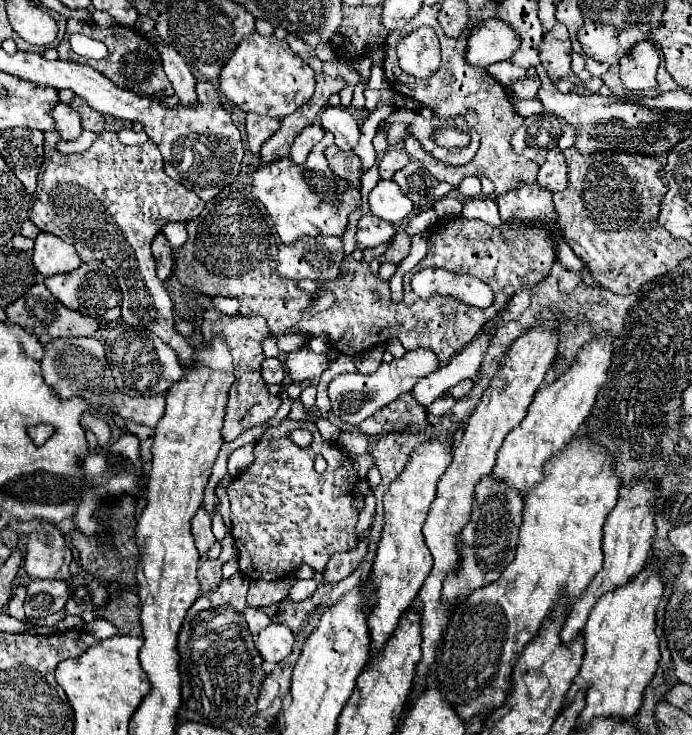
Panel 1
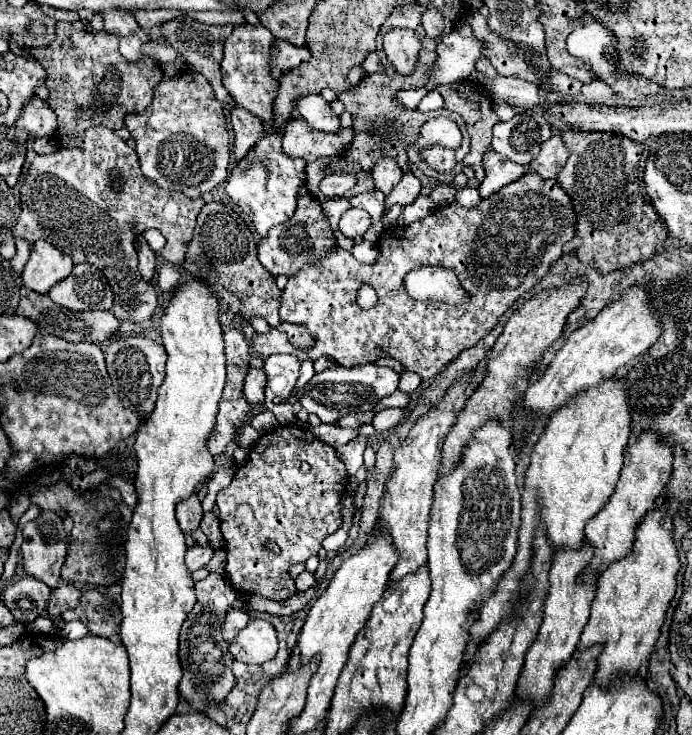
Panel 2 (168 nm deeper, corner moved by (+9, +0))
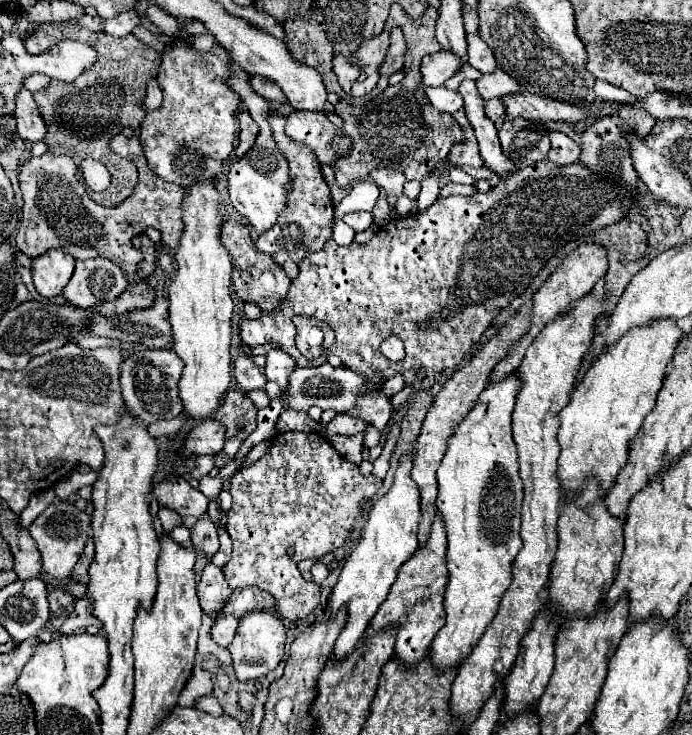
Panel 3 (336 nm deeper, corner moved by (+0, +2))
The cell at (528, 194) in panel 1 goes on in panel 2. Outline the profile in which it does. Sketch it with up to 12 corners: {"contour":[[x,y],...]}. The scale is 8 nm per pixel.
{"contour":[[484,152],[486,172],[478,186],[488,198],[502,186],[526,172],[524,166],[496,154]]}

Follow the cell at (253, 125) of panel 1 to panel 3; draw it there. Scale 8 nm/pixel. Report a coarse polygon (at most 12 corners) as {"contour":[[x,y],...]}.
{"contour":[[249,110],[239,112],[237,158],[255,144],[259,126]]}

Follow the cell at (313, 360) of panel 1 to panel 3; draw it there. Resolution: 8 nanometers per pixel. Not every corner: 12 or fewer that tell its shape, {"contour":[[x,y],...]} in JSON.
{"contour":[[275,348],[267,354],[265,376],[287,388],[297,362]]}

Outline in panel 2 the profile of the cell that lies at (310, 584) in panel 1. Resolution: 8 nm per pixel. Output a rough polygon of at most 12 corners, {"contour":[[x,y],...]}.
{"contour":[[304,570],[296,578],[298,590],[308,590],[316,584],[316,576]]}

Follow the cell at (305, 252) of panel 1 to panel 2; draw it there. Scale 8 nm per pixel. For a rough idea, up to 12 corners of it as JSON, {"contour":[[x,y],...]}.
{"contour":[[300,186],[296,214],[258,244],[272,276],[314,264],[336,238]]}

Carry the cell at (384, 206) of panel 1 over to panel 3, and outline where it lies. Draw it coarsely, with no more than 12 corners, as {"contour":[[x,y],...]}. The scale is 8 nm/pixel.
{"contour":[[369,180],[353,186],[335,206],[335,218],[373,212],[379,188]]}

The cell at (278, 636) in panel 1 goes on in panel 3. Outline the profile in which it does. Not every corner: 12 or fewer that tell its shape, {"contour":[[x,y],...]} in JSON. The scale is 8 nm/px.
{"contour":[[265,610],[245,616],[229,652],[241,682],[275,670],[285,626]]}

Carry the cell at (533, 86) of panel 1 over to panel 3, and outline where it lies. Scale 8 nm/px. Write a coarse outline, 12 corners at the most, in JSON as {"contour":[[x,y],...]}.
{"contour":[[467,34],[469,64],[481,72],[497,68],[491,48]]}

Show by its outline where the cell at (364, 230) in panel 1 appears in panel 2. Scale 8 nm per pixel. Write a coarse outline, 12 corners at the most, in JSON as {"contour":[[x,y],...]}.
{"contour":[[350,208],[338,228],[346,238],[362,236],[370,228],[364,210]]}

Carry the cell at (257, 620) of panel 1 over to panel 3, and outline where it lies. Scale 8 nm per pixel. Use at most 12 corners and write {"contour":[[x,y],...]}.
{"contour":[[223,616],[211,628],[213,640],[227,648],[239,622],[235,616]]}

